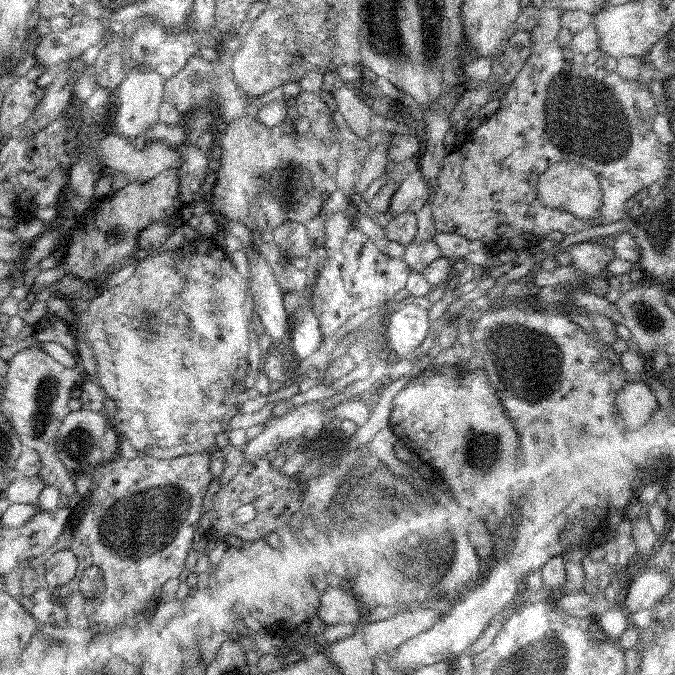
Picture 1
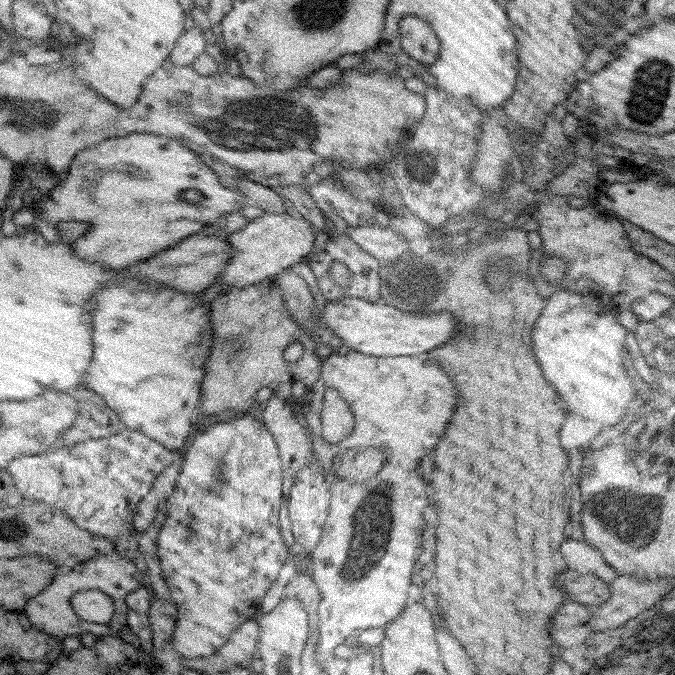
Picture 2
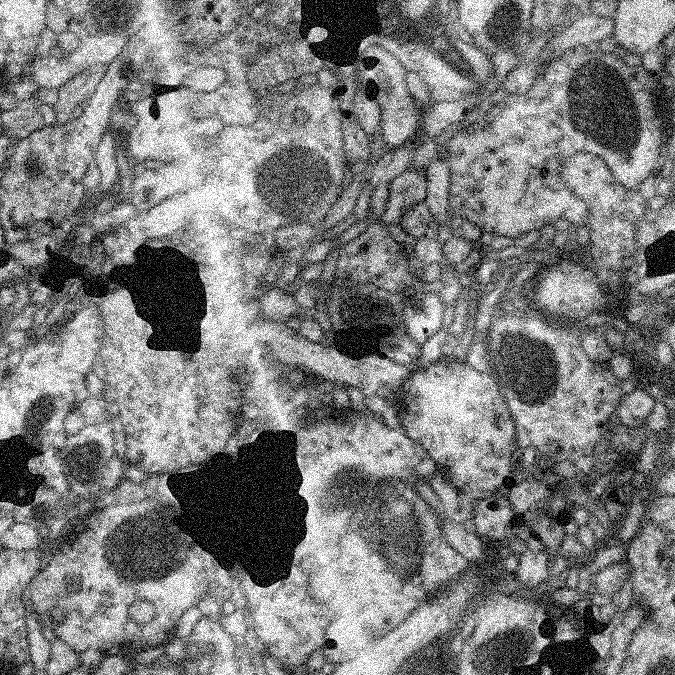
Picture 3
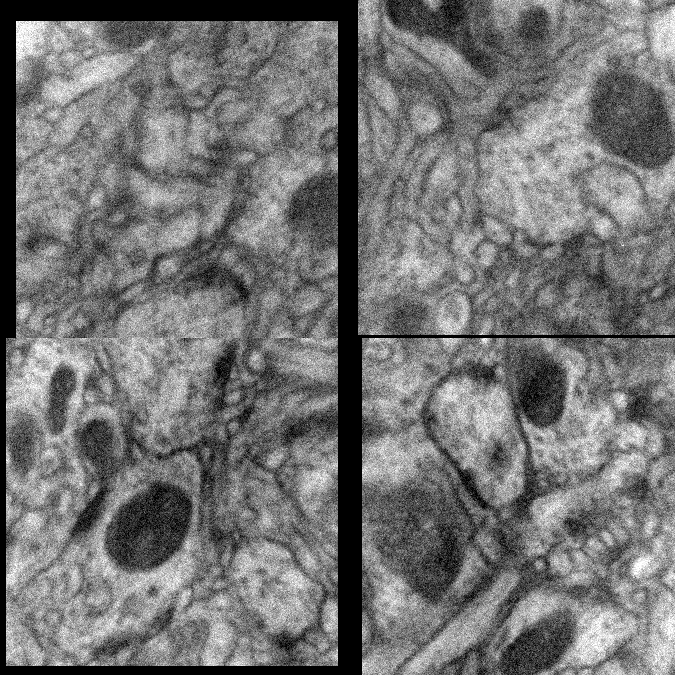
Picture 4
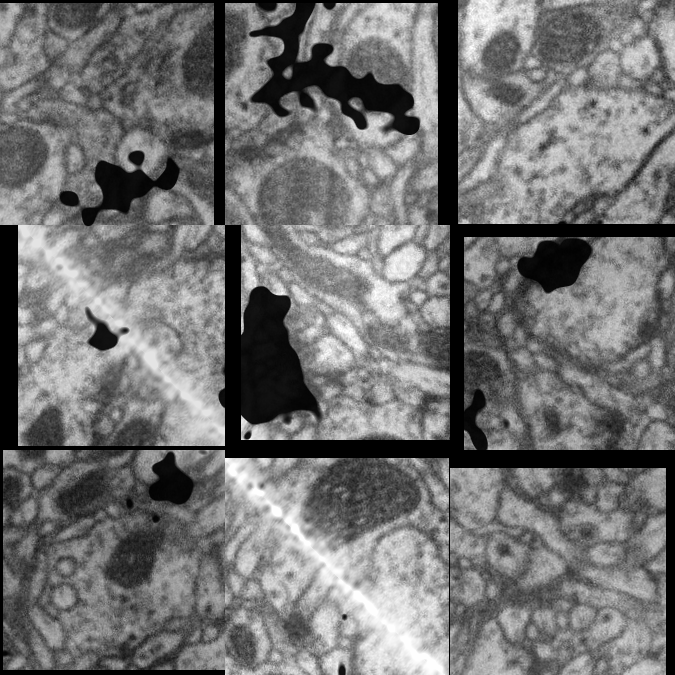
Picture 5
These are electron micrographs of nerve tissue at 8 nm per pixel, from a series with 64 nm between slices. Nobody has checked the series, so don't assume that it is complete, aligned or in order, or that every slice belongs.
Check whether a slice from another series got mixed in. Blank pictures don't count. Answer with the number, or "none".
2

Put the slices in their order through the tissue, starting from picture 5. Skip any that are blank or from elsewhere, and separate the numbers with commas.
5, 3, 4, 1

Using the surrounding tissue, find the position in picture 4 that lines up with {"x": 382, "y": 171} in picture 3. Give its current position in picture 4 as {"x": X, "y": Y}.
{"x": 412, "y": 165}

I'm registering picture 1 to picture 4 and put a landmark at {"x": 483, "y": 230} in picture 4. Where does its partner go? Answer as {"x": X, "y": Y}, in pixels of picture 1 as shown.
{"x": 437, "y": 248}

